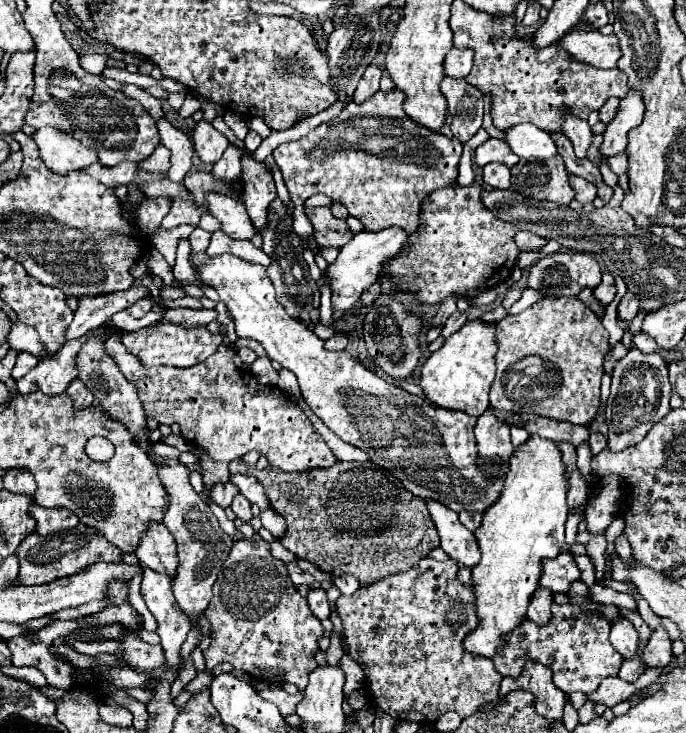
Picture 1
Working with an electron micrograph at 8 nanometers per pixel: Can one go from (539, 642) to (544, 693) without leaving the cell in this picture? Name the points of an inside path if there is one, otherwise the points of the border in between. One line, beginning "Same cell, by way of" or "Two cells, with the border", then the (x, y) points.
Two cells, with the border (515, 679), (523, 675), (528, 662), (542, 664), (542, 666), (552, 670), (554, 686), (567, 695)

